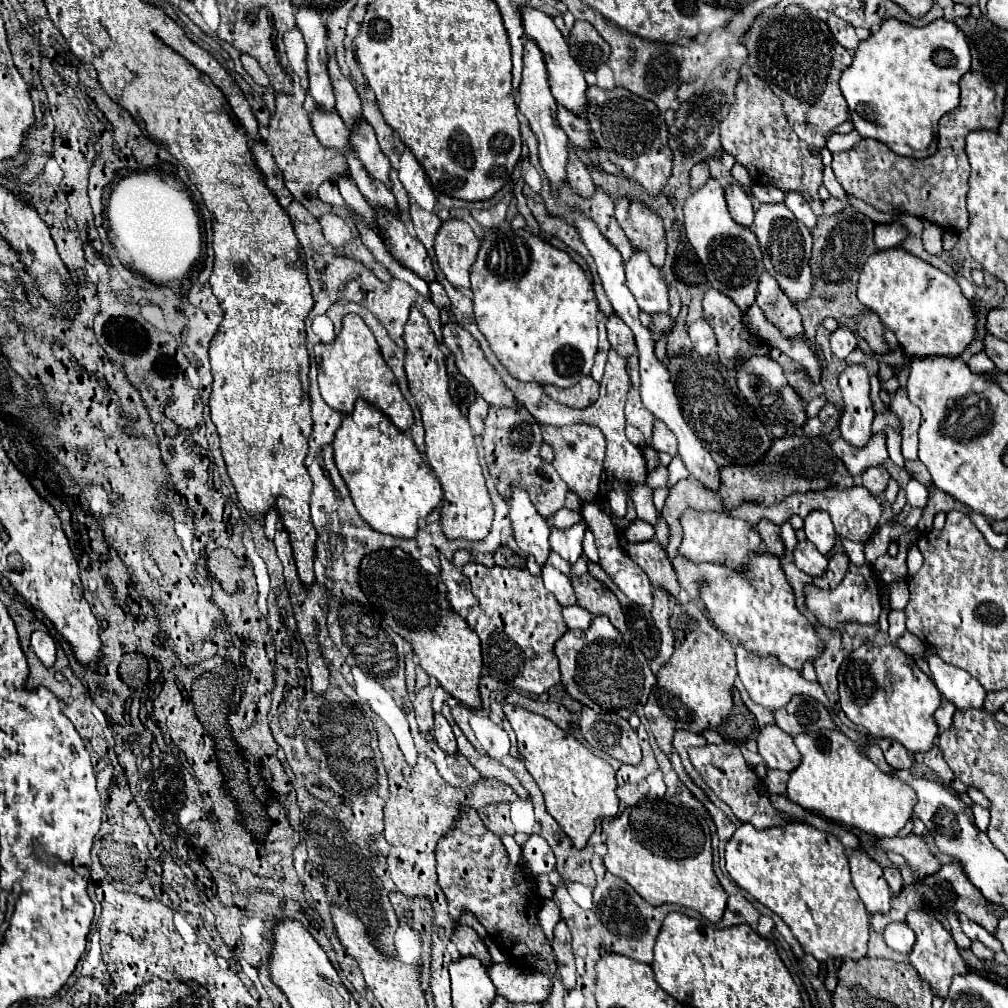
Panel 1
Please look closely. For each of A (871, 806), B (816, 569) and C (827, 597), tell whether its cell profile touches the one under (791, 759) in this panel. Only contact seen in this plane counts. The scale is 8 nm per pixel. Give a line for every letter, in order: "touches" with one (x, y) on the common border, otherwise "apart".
A: touches (799, 753)
B: apart
C: apart

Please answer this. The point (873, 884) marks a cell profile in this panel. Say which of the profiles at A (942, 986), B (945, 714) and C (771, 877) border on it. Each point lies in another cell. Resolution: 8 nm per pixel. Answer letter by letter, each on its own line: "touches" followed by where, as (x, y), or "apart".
A: apart
B: apart
C: touches (855, 886)

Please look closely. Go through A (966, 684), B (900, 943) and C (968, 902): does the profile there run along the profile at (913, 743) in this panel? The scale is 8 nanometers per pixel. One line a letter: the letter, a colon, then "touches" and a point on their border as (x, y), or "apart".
A: touches (936, 686)
B: apart
C: apart

